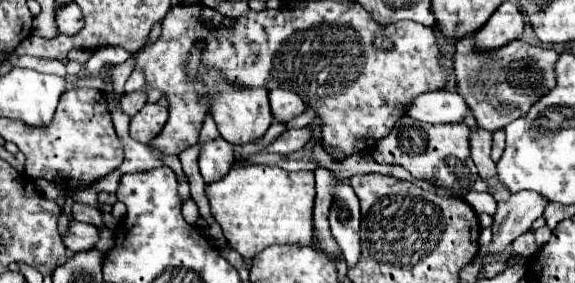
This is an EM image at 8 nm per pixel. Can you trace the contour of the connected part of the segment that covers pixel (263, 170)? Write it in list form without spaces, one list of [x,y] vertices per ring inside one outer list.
[[[232,166],[224,178],[206,186],[206,198],[212,216],[222,226],[228,244],[242,256],[252,260],[258,252],[274,244],[312,246],[312,206],[314,206],[314,174],[286,172],[272,166]]]

